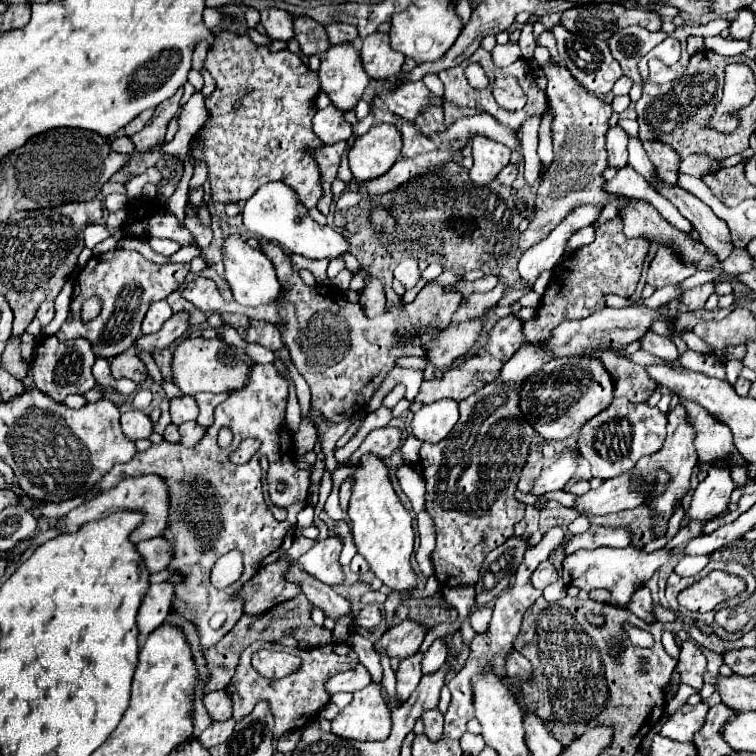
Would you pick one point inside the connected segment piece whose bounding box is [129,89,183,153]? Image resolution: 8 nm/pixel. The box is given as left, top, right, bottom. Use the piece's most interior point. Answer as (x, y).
(154, 134)

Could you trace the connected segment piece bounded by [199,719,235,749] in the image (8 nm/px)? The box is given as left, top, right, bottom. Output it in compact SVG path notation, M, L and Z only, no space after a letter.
M229 719L229 721L223 721L223 723L211 723L201 735L199 735L199 741L203 743L203 747L213 747L213 745L219 745L219 743L225 743L231 735L235 727L235 721Z

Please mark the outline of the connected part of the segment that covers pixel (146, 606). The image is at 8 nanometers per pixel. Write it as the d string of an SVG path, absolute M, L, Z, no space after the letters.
M169 581L149 587L137 613L137 629L141 637L147 637L151 631L155 631L171 613L171 591L173 587Z

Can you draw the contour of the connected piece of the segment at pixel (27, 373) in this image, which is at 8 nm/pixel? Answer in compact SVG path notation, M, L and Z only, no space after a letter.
M11 337L11 339L7 341L5 351L3 351L3 355L1 355L1 367L3 367L5 371L9 371L15 379L19 379L27 391L33 389L33 385L35 385L33 373L31 373L31 369L23 363L23 357L21 357L21 337Z

